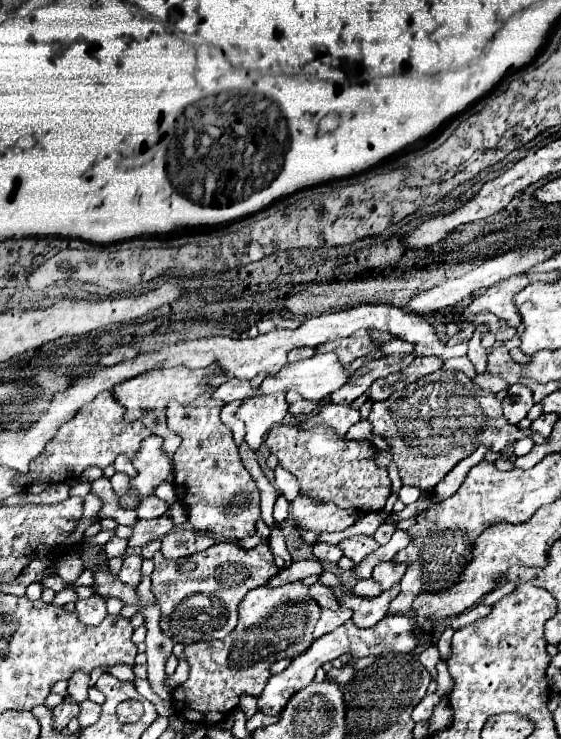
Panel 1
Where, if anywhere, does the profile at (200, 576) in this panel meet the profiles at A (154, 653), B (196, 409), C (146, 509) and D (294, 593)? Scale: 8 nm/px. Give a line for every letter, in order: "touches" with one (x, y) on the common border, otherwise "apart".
A: touches (160, 627)
B: touches (226, 540)
C: apart
D: touches (236, 623)

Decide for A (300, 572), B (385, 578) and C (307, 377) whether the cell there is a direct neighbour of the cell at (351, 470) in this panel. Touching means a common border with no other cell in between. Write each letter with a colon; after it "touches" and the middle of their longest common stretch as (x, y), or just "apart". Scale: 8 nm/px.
A: apart
B: apart
C: apart

